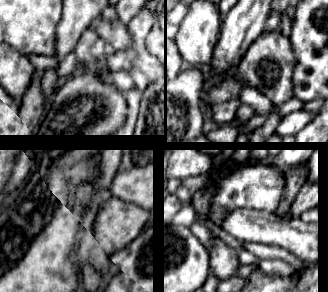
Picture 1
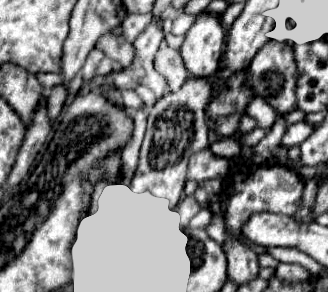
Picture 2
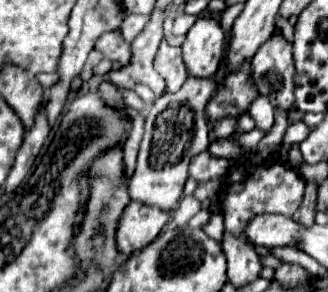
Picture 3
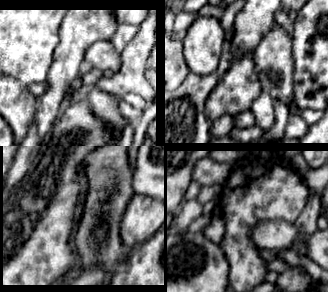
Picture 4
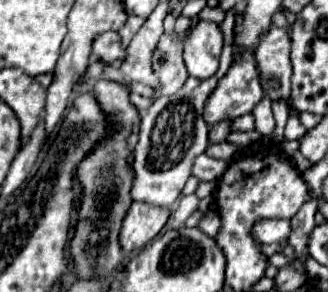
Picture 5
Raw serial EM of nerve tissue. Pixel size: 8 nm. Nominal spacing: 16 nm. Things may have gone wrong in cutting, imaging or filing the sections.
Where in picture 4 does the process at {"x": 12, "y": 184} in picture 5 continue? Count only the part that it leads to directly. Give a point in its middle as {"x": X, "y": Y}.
{"x": 22, "y": 162}

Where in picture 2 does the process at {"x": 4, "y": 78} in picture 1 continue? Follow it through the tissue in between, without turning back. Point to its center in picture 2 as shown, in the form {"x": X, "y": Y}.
{"x": 20, "y": 89}

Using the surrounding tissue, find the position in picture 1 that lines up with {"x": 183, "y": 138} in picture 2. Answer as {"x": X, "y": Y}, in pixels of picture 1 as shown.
{"x": 179, "y": 127}

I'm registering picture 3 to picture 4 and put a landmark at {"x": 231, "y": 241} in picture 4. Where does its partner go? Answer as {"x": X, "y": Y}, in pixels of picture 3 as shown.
{"x": 229, "y": 237}

